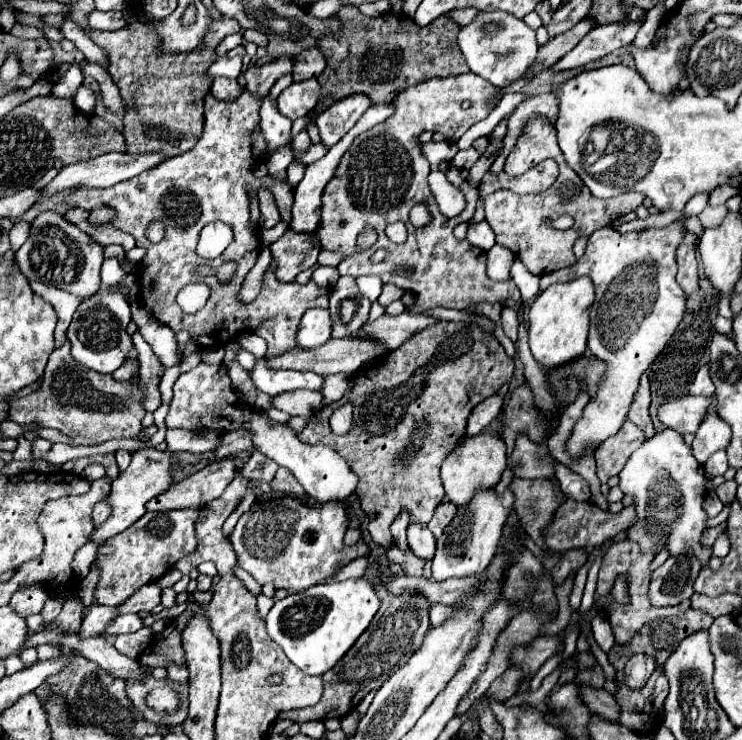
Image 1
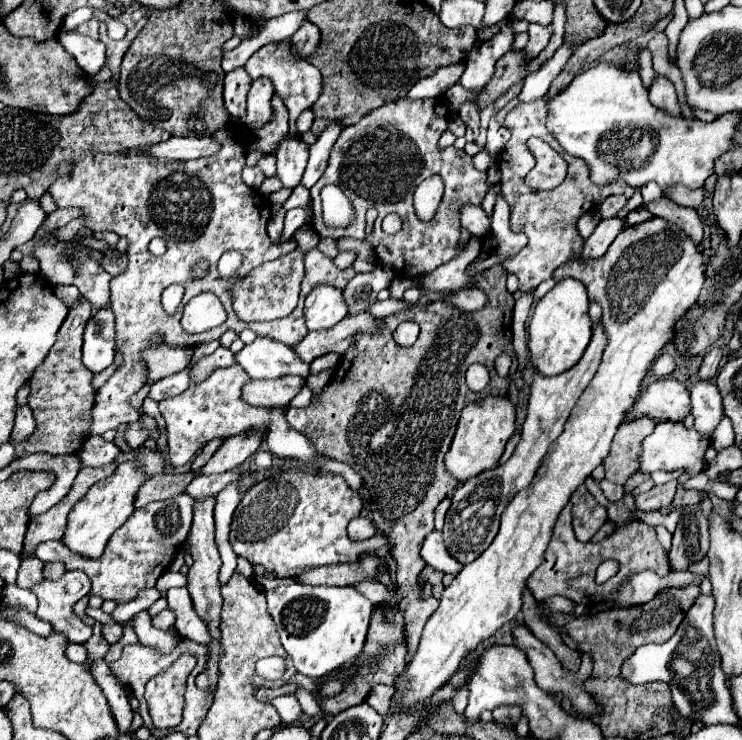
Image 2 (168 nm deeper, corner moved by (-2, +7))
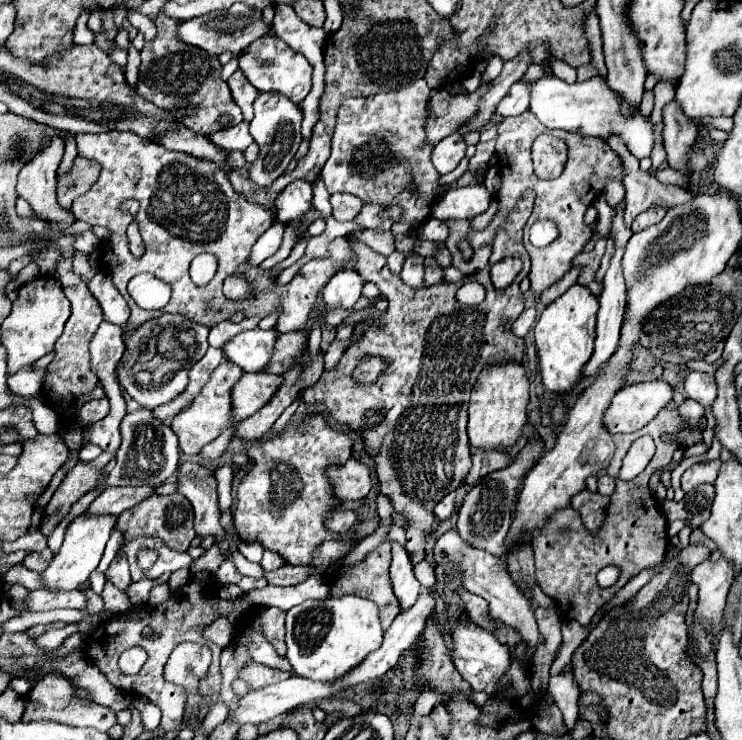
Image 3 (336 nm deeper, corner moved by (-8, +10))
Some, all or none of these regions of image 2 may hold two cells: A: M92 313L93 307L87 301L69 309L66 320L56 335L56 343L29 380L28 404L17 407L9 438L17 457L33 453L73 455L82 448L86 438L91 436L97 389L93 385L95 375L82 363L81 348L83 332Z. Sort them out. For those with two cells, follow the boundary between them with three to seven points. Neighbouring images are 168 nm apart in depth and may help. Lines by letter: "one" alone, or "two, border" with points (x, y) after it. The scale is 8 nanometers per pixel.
A: two, border (28, 404), (27, 406), (35, 421), (33, 434), (25, 442), (14, 445)

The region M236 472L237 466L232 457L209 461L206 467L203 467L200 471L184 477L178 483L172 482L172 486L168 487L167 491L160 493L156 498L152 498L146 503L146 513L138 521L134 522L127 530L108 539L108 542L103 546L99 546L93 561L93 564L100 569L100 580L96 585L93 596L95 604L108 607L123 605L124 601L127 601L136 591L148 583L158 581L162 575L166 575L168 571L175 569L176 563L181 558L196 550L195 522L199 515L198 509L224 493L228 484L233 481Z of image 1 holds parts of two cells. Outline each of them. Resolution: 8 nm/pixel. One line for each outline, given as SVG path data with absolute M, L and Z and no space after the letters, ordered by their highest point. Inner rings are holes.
M233 458L209 461L206 467L184 477L182 481L172 482L167 491L146 503L146 512L161 512L171 509L202 508L224 493L233 481L237 466Z
M197 508L146 512L127 530L99 546L93 561L100 569L100 580L93 596L95 604L119 607L143 586L158 581L162 575L175 569L181 558L196 550L195 522L198 515Z

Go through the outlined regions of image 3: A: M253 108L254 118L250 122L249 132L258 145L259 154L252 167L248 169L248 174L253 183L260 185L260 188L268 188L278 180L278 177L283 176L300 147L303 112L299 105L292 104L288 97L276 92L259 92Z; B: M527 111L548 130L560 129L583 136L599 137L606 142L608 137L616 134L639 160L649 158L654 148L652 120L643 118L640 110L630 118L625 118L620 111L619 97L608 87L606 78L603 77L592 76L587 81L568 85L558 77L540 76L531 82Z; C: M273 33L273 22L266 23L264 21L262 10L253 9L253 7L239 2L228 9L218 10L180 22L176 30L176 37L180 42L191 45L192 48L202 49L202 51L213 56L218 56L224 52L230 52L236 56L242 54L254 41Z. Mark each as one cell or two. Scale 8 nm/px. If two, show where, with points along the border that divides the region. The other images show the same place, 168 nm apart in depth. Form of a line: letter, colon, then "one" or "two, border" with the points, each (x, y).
A: one
B: one
C: one

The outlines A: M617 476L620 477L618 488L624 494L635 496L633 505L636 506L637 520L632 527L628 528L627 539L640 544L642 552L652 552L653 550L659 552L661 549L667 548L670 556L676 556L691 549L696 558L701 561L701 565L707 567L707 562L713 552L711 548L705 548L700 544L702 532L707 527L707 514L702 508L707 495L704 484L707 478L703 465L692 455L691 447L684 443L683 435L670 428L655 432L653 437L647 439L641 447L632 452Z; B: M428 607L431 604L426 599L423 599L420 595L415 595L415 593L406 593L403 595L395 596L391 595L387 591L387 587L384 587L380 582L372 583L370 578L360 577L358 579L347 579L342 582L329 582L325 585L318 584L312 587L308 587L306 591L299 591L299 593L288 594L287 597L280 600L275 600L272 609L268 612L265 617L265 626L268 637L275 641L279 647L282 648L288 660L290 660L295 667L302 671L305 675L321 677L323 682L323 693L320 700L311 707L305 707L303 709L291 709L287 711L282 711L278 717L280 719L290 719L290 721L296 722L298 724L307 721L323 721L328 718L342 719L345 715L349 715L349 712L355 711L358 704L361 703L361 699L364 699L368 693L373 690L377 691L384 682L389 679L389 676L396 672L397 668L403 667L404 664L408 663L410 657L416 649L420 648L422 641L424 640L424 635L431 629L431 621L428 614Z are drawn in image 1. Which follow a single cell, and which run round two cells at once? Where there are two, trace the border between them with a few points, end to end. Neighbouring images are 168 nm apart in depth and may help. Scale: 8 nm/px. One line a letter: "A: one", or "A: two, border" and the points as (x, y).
A: one
B: two, border (373, 583), (373, 589), (379, 598), (379, 606), (371, 621), (335, 664), (320, 676)

